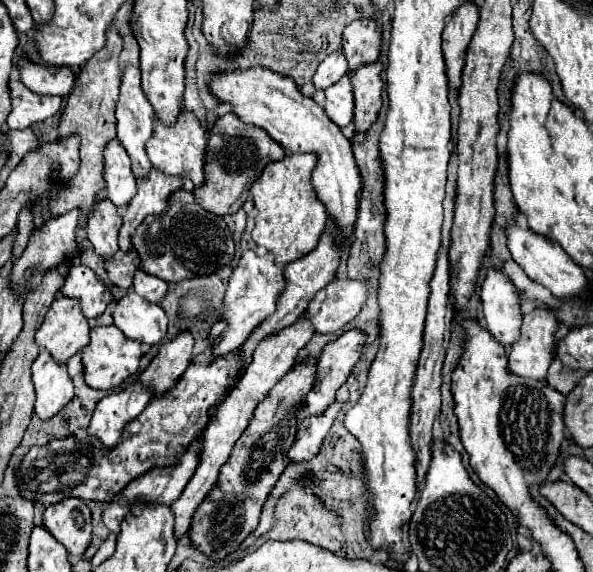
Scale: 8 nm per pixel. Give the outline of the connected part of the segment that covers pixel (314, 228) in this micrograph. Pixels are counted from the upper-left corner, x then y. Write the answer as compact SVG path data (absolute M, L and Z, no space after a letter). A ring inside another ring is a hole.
M285 155L281 161L269 163L261 177L251 185L249 195L257 209L253 241L267 247L273 253L277 265L287 265L309 251L319 243L319 237L327 225L325 205L315 197L311 185L311 173L317 163L317 155Z

